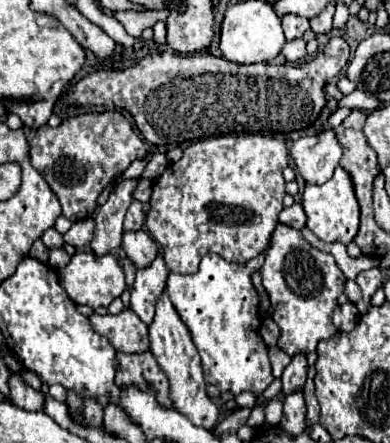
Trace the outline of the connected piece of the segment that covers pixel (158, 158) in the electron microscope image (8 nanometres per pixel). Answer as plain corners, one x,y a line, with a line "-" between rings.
155,153
151,157
151,161
145,165
145,171
143,171
143,179
149,179
149,181
157,181
159,175
165,171
165,165
167,165
167,159
165,159
165,153

